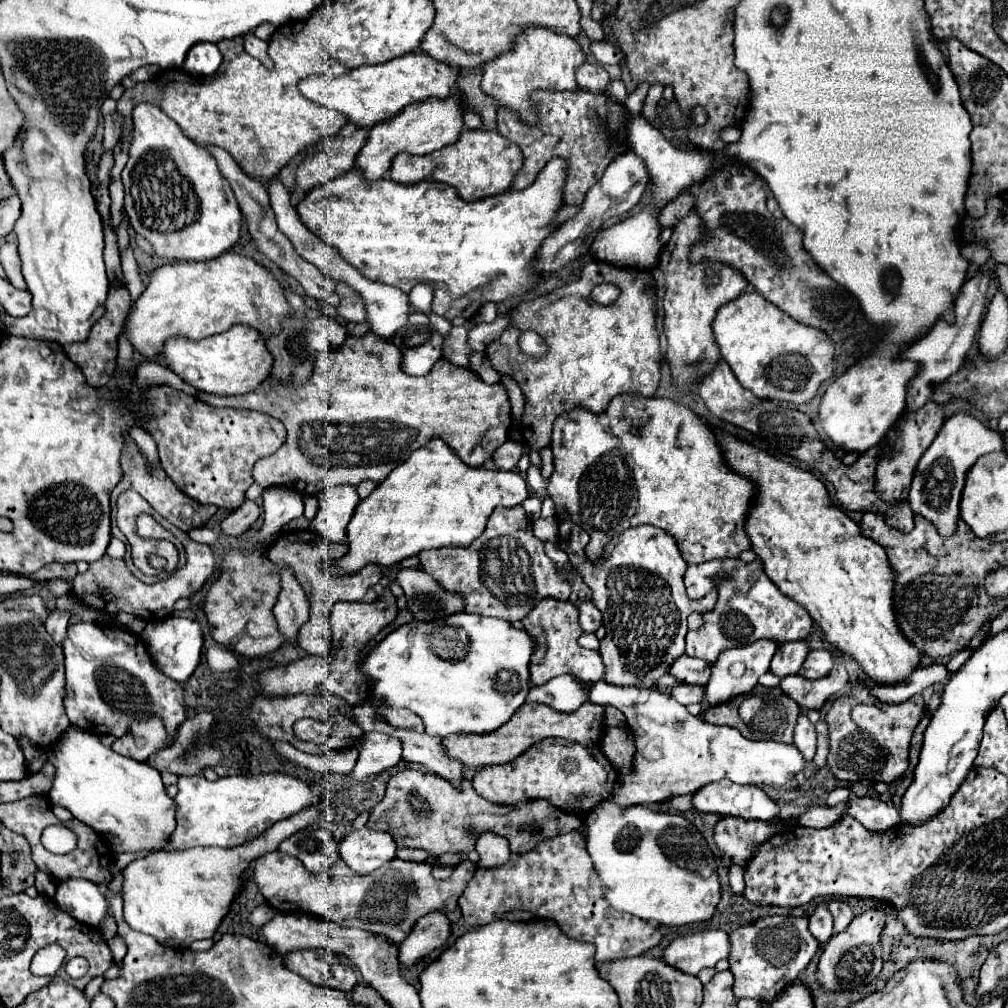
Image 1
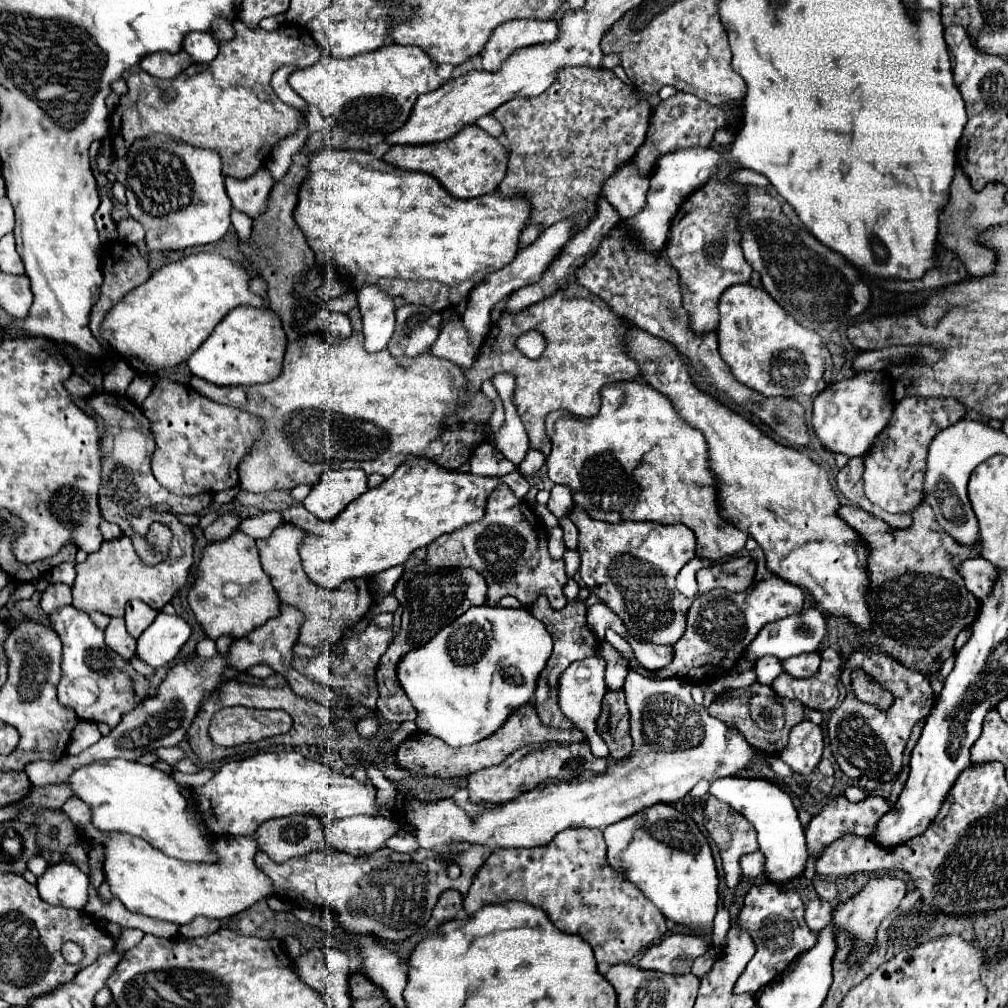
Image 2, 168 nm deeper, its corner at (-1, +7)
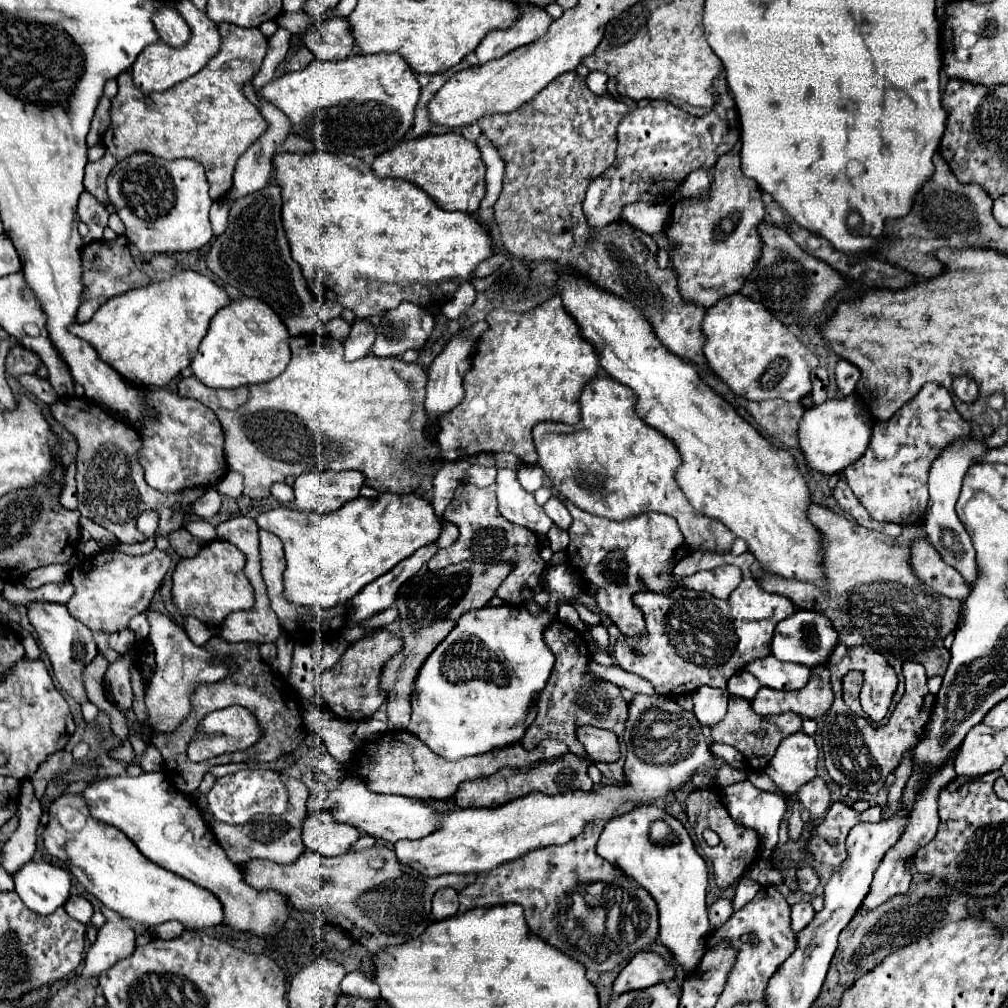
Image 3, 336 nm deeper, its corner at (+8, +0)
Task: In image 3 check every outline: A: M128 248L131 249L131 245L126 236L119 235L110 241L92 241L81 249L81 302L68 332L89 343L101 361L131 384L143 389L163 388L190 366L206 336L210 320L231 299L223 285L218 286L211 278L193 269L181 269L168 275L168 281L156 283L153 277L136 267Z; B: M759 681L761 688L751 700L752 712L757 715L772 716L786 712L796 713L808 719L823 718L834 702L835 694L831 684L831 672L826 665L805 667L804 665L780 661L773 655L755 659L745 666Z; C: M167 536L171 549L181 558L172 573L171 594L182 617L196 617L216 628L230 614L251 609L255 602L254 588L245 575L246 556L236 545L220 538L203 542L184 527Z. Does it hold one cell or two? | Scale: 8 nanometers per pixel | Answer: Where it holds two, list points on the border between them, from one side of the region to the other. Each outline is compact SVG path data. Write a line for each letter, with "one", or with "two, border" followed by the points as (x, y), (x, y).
A: two, border (152, 279), (147, 285), (111, 296), (87, 321), (75, 322)
B: two, border (811, 668), (807, 683), (796, 690), (778, 690), (761, 686)
C: two, border (203, 542), (194, 556), (181, 558)

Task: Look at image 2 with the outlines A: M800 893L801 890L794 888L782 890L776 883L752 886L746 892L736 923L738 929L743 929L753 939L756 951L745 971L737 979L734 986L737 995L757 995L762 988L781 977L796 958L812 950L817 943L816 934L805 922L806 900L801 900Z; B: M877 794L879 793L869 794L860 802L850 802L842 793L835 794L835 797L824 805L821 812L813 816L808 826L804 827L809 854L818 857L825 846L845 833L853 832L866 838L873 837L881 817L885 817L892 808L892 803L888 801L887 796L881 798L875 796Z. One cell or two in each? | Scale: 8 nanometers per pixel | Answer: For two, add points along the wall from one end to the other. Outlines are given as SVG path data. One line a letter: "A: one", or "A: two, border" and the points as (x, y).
A: one
B: one

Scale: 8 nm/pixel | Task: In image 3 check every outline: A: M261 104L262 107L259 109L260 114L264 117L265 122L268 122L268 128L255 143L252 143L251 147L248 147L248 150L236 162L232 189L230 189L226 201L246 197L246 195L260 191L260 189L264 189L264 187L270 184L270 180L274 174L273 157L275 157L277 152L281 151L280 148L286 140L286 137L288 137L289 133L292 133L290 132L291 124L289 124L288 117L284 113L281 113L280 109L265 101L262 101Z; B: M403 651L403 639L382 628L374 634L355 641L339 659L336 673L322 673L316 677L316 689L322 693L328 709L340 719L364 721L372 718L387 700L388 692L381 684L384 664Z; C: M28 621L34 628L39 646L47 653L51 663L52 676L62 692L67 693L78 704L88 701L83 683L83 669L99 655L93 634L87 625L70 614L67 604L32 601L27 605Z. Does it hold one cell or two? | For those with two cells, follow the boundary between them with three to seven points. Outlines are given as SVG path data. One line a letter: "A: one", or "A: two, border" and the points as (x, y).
A: one
B: one
C: one

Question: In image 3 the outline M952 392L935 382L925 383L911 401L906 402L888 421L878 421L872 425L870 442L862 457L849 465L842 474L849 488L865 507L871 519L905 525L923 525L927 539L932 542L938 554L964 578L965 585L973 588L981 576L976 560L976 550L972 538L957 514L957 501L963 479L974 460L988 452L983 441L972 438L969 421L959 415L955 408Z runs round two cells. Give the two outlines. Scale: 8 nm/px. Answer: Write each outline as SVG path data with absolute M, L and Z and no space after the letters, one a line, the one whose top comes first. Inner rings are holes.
M929 382L891 419L875 420L865 453L841 474L871 519L900 526L924 524L932 463L950 445L973 439L970 423L959 415L955 403L951 391Z
M974 438L950 445L932 463L928 479L929 503L923 524L927 539L932 542L932 546L942 556L943 561L956 569L961 578L964 578L965 585L969 585L971 588L976 584L977 578L981 576L981 571L979 571L977 564L976 550L973 547L972 538L968 536L958 517L957 501L966 472L974 464L975 459L988 452L988 448L983 441Z

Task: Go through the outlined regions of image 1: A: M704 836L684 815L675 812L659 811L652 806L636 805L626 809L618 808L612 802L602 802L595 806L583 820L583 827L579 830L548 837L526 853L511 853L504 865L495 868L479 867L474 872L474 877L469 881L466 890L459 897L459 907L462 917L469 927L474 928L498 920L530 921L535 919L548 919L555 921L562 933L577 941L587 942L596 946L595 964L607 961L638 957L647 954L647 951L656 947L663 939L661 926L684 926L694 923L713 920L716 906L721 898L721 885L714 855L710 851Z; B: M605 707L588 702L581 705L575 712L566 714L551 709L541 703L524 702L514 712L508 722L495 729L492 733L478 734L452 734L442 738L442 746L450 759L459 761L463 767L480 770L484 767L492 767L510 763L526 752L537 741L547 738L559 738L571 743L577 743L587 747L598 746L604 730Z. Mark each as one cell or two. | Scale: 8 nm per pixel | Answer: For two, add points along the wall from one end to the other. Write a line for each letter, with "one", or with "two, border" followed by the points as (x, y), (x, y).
A: two, border (582, 829), (587, 853), (607, 901), (614, 908), (655, 923), (659, 927)
B: one

